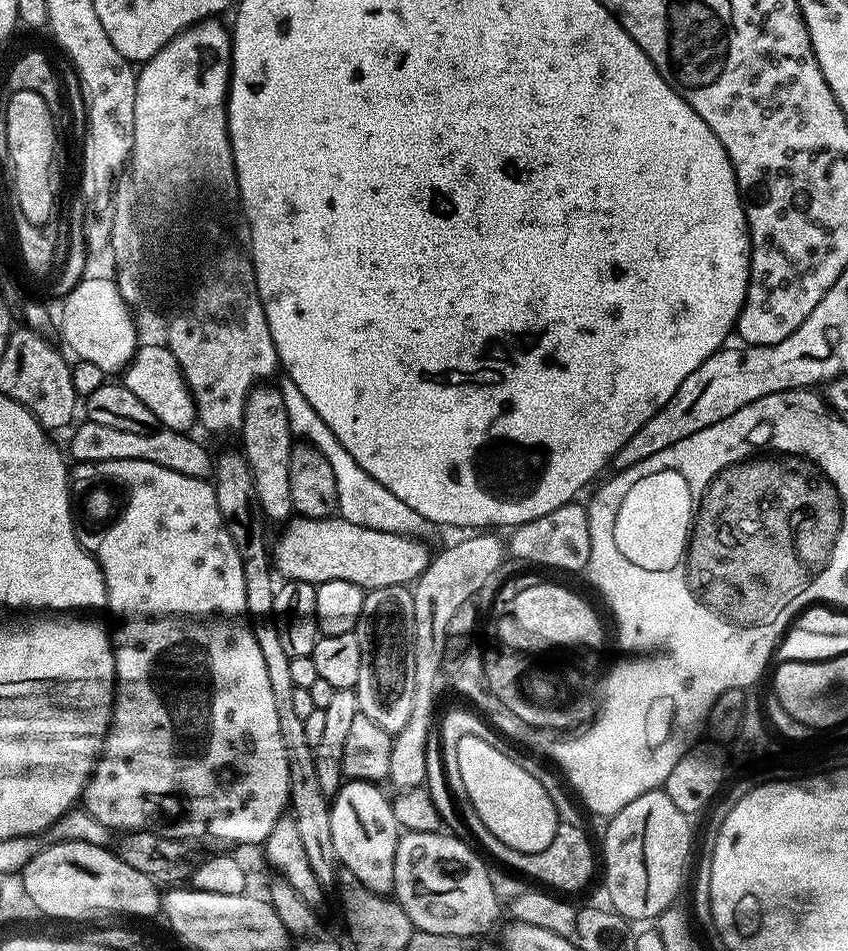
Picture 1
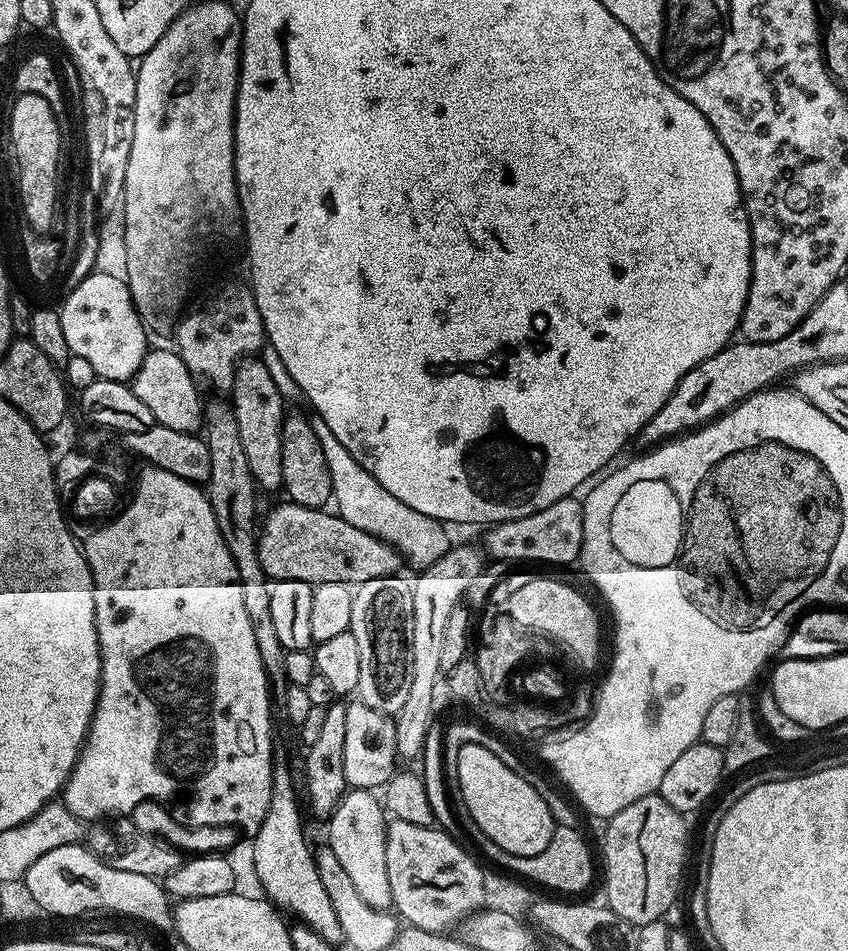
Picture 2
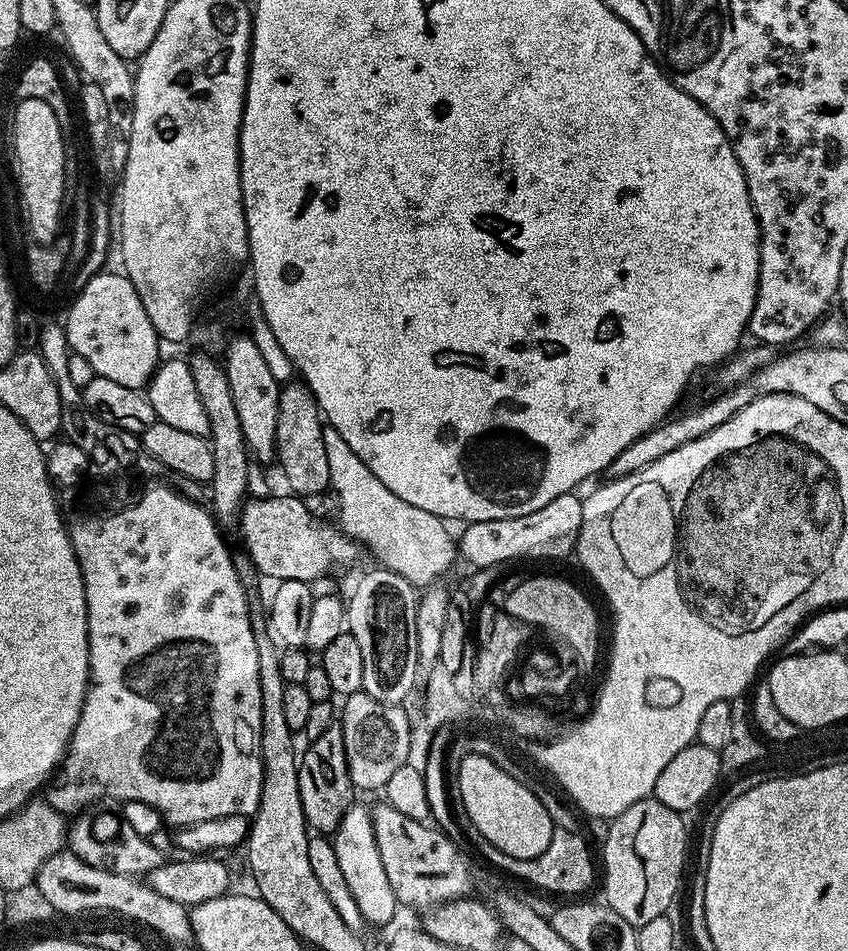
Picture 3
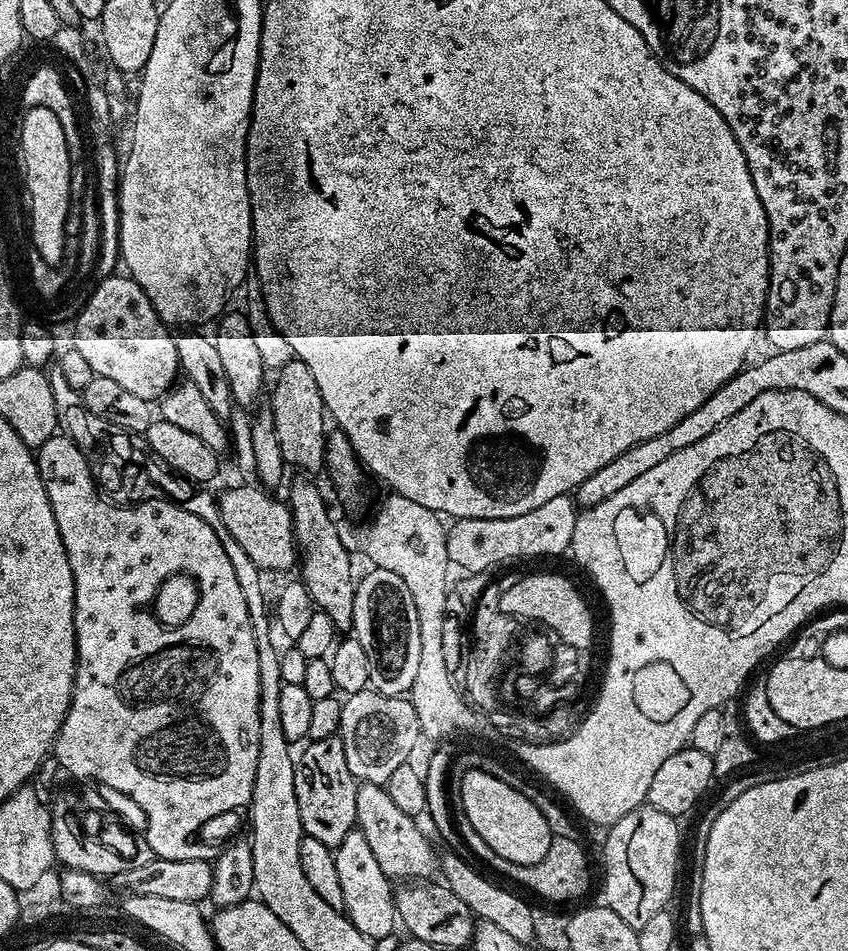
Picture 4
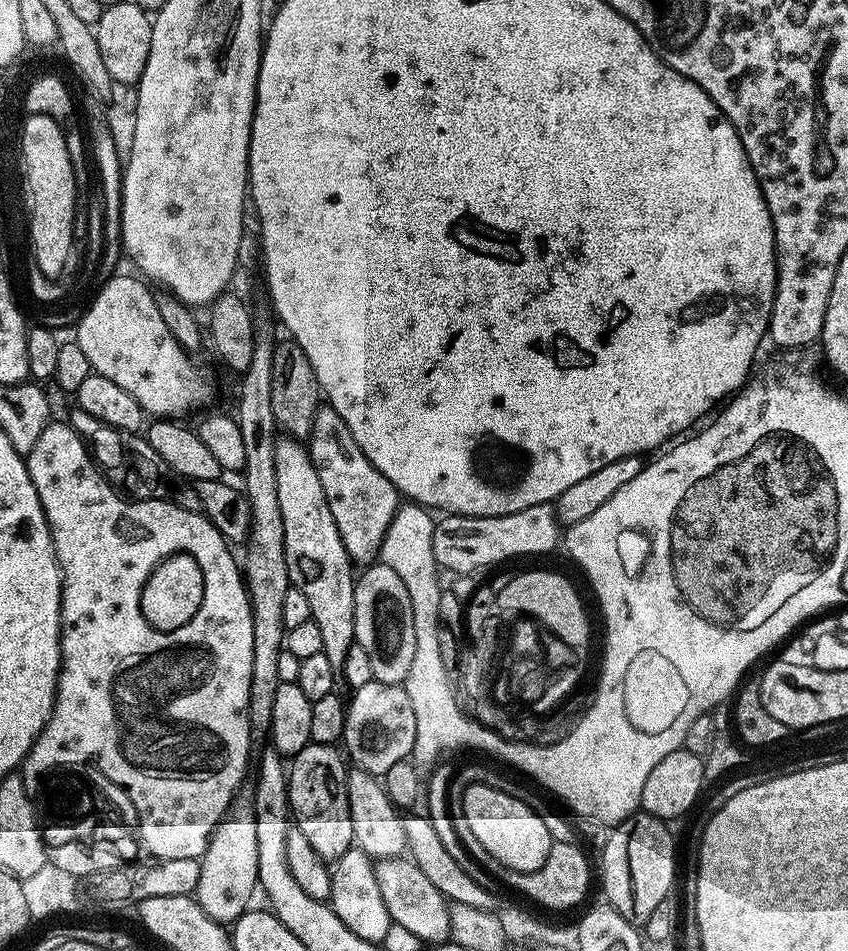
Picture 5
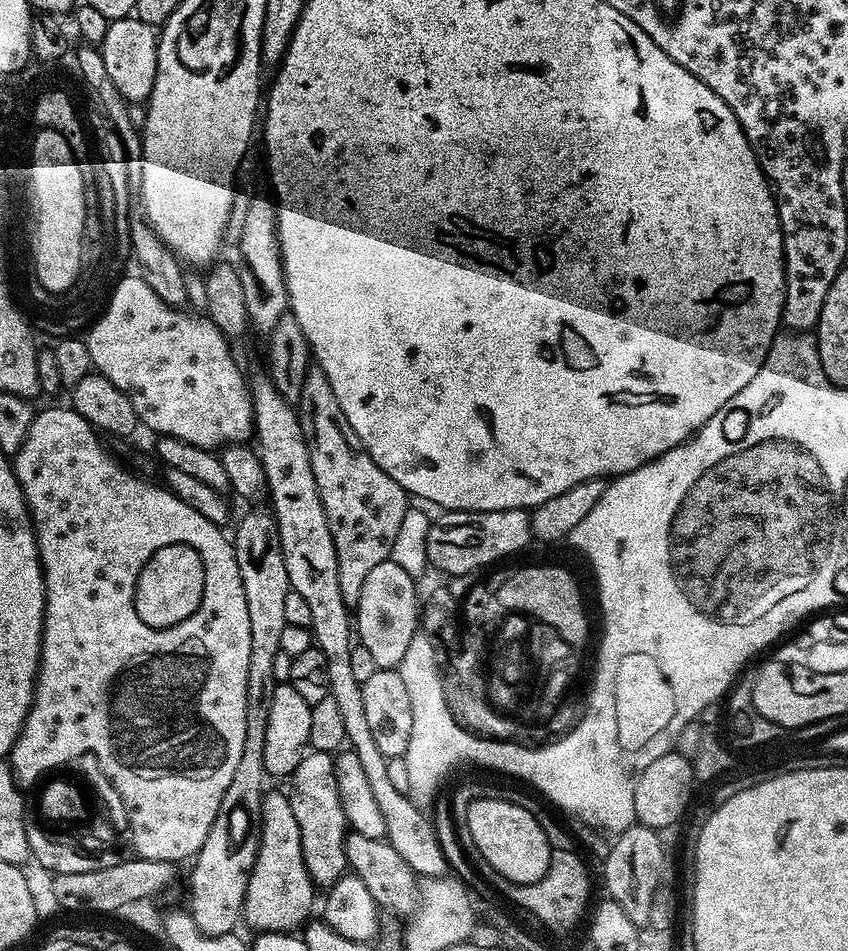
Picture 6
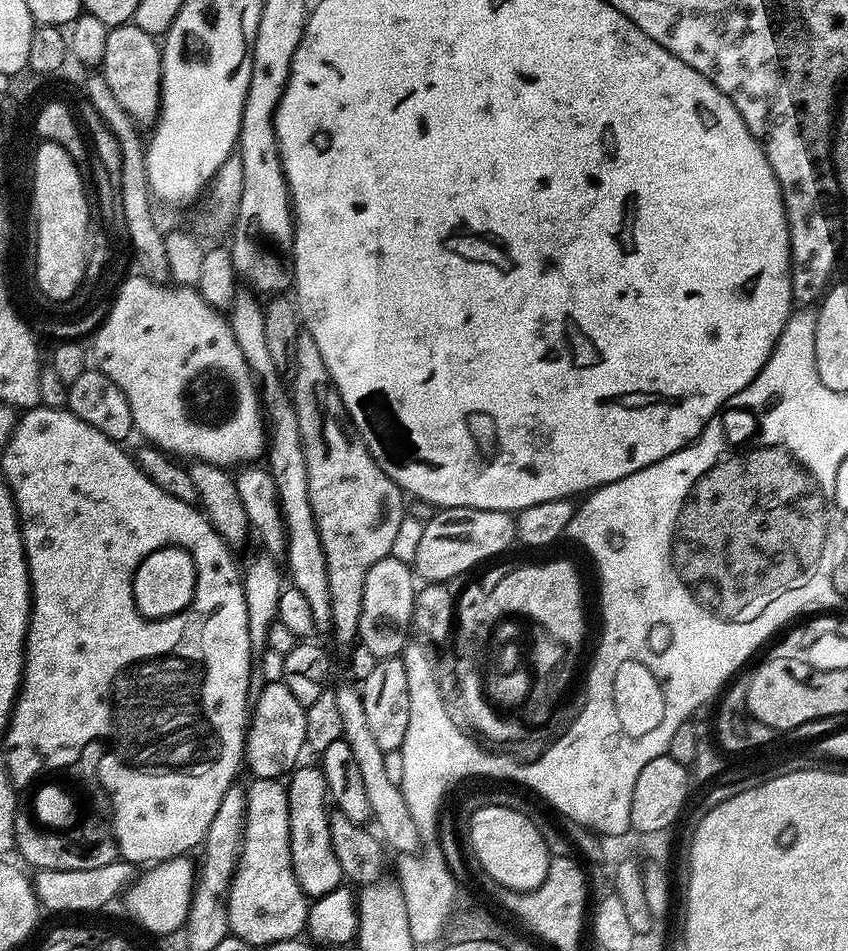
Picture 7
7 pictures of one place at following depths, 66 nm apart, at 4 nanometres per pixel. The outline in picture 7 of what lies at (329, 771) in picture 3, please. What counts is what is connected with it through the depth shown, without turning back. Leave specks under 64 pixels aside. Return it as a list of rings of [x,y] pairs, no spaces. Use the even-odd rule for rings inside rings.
[[[319,766],[304,767],[297,767],[286,780],[290,806],[290,862],[294,878],[298,878],[298,886],[305,896],[315,898],[341,887],[344,871],[342,866],[338,866],[338,857],[330,842],[330,797],[324,771]]]

